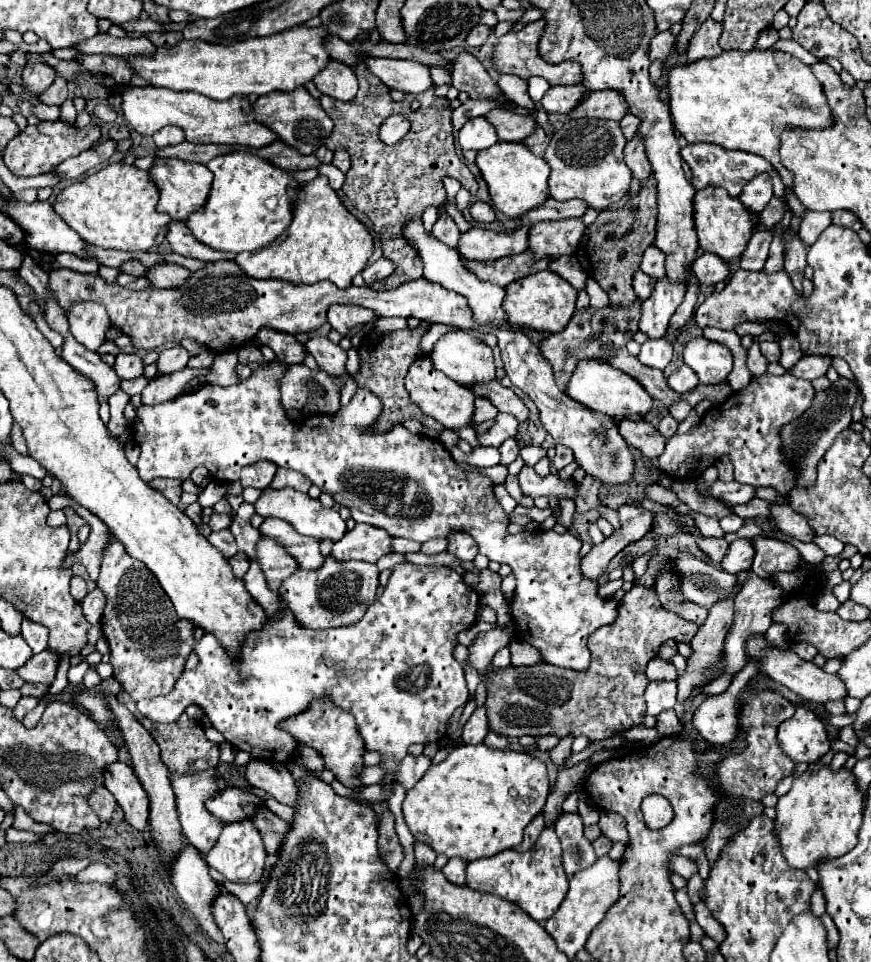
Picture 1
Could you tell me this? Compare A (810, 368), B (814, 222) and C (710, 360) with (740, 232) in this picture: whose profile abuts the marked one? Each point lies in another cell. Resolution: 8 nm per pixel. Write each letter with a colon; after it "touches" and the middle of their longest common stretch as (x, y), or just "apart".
A: apart
B: apart
C: apart

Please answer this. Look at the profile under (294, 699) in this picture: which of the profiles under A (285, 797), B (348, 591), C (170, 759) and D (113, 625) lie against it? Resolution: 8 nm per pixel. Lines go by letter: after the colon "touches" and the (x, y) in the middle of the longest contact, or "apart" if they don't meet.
A: touches (268, 761)
B: touches (329, 627)
C: touches (175, 721)
D: touches (164, 694)

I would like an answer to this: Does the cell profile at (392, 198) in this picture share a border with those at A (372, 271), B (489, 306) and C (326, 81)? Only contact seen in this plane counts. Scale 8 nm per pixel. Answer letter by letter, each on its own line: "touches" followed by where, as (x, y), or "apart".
A: touches (390, 274)
B: touches (410, 244)
C: touches (346, 100)

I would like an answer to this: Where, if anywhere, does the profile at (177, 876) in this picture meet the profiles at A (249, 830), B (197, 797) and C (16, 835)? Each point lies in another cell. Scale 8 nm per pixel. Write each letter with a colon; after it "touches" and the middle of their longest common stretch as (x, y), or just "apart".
A: touches (206, 860)
B: touches (196, 847)
C: apart

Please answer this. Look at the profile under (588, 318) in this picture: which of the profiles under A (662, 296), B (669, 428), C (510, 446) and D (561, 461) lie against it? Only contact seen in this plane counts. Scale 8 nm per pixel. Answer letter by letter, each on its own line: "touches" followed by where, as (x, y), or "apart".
A: touches (638, 316)
B: apart
C: apart
D: apart

